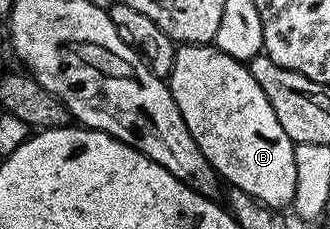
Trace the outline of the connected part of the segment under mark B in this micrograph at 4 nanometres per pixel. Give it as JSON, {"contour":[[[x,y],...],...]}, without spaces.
{"contour":[[[188,43],[175,52],[169,86],[173,101],[177,101],[177,109],[181,109],[181,117],[185,117],[189,133],[193,133],[193,141],[197,141],[201,153],[205,153],[214,165],[220,180],[227,182],[228,179],[231,187],[249,193],[249,197],[261,201],[266,207],[290,208],[293,193],[297,193],[296,143],[285,129],[281,129],[281,121],[277,121],[277,113],[273,113],[269,97],[265,97],[265,93],[261,93],[261,85],[253,81],[250,66],[221,53],[214,45]]]}

